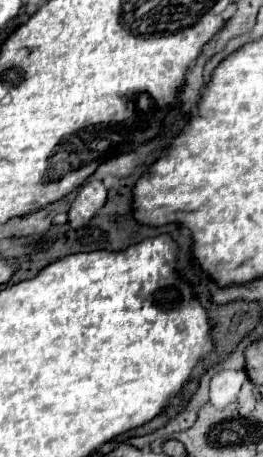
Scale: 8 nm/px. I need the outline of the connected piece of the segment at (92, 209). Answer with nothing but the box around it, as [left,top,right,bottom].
[69,181,107,229]

